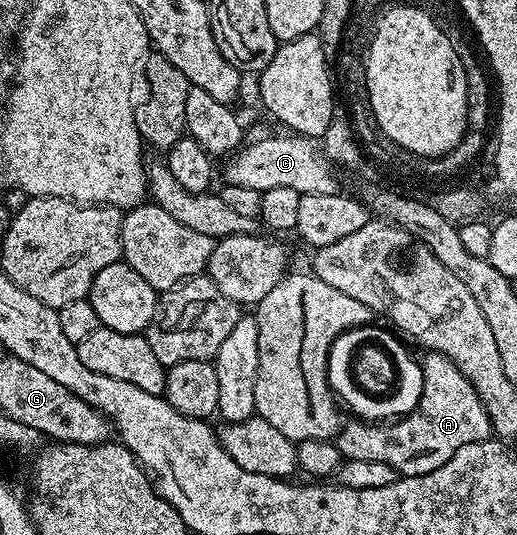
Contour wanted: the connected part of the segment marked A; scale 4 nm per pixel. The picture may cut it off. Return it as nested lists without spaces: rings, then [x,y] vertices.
[[[432,351],[423,356],[420,359],[422,392],[414,410],[385,425],[378,421],[343,422],[336,436],[343,460],[384,461],[384,465],[392,465],[399,476],[423,475],[440,469],[463,445],[491,438],[490,418],[472,381],[456,369],[447,355]]]

